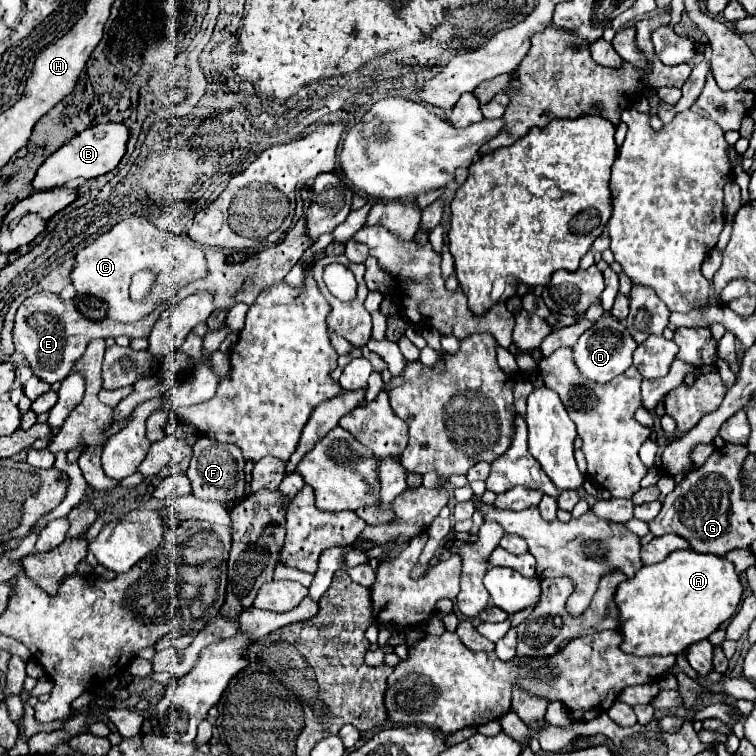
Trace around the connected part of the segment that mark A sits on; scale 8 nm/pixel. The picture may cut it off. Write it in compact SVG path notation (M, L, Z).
M675 550L663 562L643 566L635 578L621 582L615 594L615 602L621 612L621 634L623 644L621 650L633 656L665 656L665 654L681 654L691 644L709 638L723 622L727 622L741 602L743 584L739 574L735 572L733 562L723 556L701 554L693 550Z

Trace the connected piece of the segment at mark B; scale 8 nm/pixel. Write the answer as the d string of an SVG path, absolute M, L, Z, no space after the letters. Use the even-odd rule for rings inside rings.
M107 122L107 124L97 124L93 128L87 128L85 132L77 134L71 142L67 142L65 146L61 146L57 152L53 152L37 170L35 178L33 178L33 188L35 190L49 190L55 186L65 186L67 182L75 180L75 178L97 178L101 174L111 172L123 158L125 150L127 150L127 140L129 140L129 130L125 124L115 124L115 122Z

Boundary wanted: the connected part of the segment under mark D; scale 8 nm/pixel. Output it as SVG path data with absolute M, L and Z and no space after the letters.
M603 316L573 346L573 360L581 376L585 376L587 380L593 380L593 384L607 384L609 380L623 374L631 366L631 356L635 348L637 344L629 336L625 324L613 316Z

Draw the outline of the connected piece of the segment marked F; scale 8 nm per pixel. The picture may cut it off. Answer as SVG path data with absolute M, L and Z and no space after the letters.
M201 436L193 444L193 456L187 470L187 478L193 486L193 496L199 500L215 500L215 502L227 502L237 504L245 496L245 460L237 446L223 444L213 438Z

